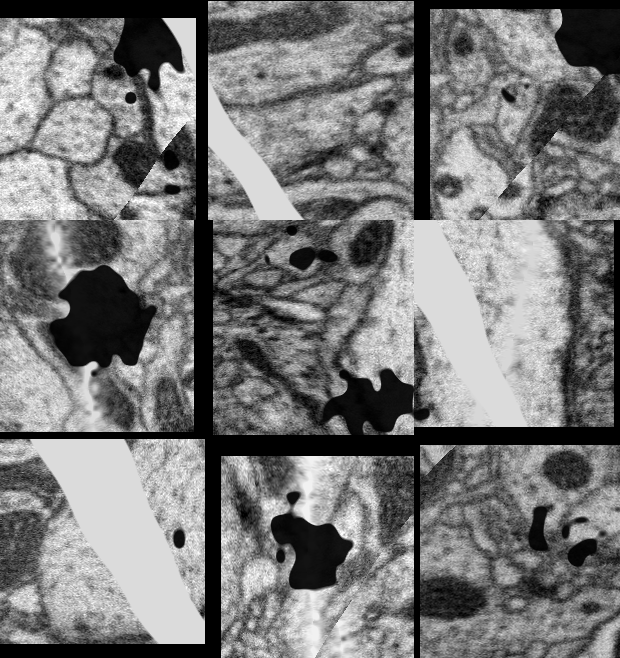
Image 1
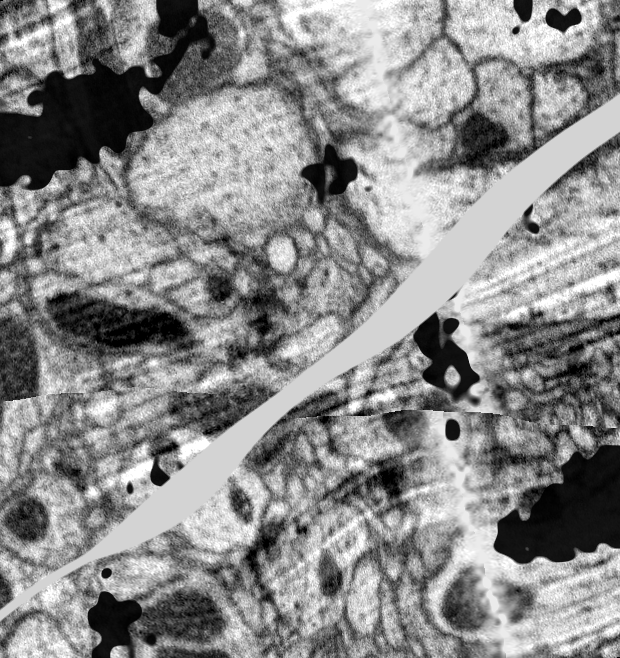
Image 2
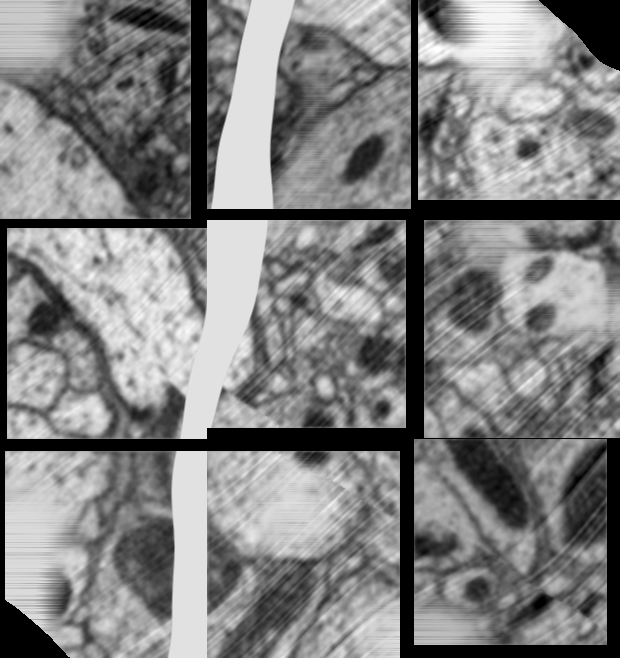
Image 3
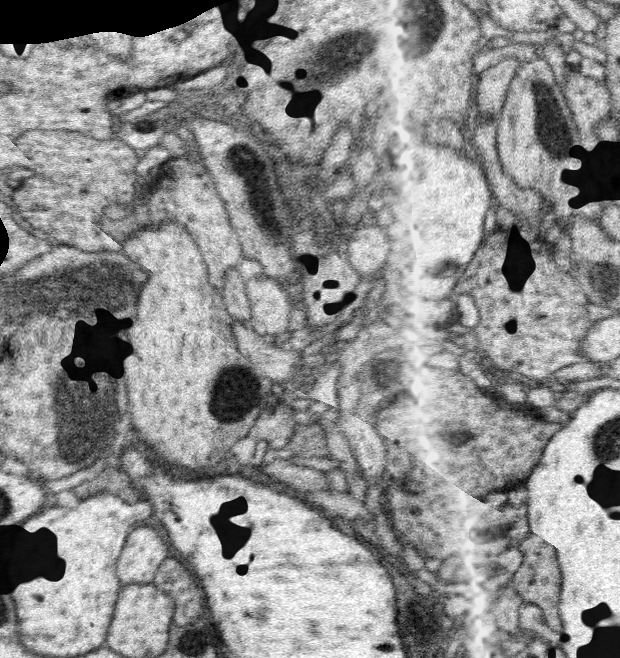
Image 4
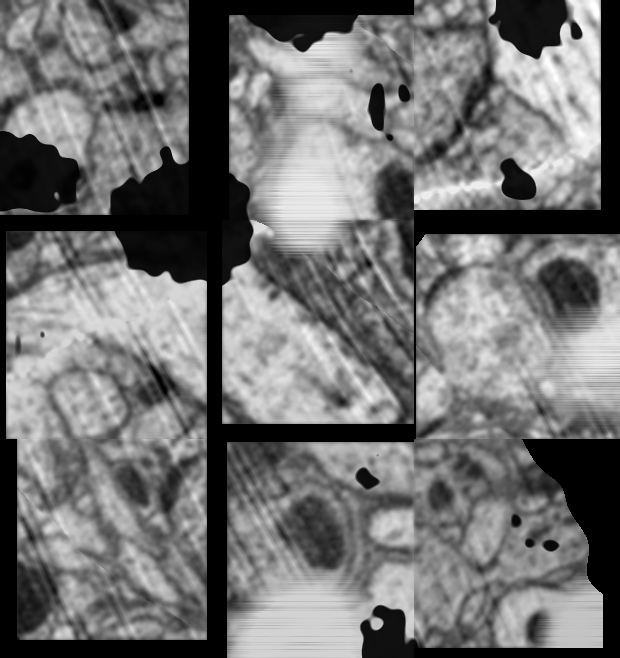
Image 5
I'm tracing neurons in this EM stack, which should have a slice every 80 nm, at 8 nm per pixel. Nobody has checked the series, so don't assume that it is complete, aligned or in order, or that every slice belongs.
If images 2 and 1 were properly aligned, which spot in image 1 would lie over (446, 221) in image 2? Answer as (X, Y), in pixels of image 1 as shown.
(486, 249)

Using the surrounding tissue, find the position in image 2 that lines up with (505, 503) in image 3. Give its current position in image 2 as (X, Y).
(65, 310)

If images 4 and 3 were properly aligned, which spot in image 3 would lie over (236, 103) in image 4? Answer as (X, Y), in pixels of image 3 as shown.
(563, 550)

